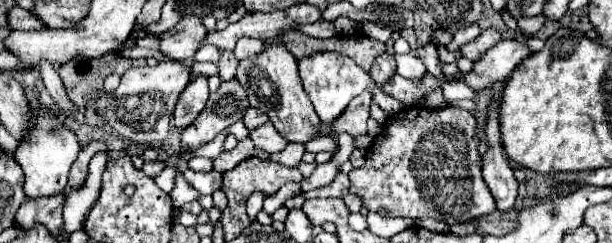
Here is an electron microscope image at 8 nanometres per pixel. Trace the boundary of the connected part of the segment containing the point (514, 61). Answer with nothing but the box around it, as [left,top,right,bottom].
[459,38,531,90]

